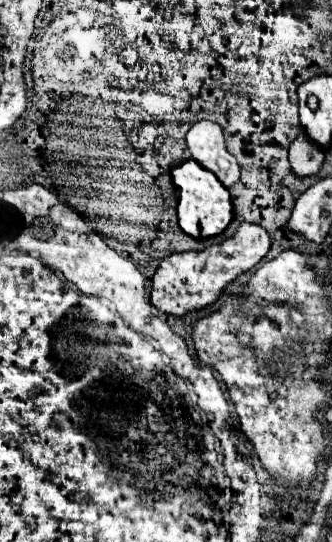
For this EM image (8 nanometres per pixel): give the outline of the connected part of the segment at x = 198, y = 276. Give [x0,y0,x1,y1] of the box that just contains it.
[152,223,270,317]

